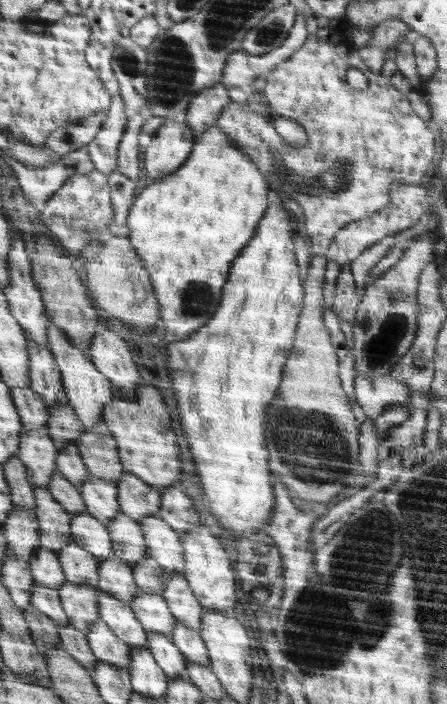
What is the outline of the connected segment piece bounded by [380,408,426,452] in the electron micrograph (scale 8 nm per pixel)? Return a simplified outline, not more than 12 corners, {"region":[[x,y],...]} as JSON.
{"region":[[414,408],[388,430],[382,450],[424,445],[426,410]]}

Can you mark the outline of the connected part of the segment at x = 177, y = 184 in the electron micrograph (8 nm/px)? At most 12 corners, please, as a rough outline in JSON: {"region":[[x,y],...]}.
{"region":[[212,126],[129,216],[168,344],[221,303],[269,208]]}

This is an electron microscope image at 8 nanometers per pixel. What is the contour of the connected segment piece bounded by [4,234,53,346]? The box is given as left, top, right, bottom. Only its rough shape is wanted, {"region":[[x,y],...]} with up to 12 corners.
{"region":[[20,234],[4,288],[29,338],[50,346],[49,307]]}

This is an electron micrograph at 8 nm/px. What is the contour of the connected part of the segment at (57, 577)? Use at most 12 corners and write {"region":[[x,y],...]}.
{"region":[[47,543],[29,562],[38,585],[68,581],[60,553]]}

